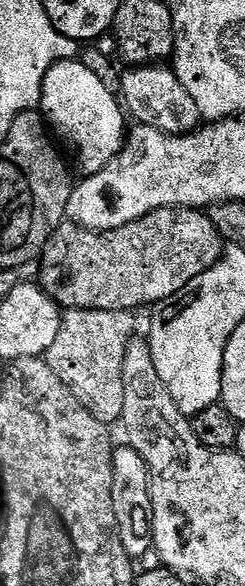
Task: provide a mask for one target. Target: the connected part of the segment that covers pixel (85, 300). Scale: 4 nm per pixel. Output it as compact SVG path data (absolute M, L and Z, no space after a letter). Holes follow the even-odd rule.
M168 207L159 209L150 215L144 215L141 219L131 221L114 231L89 231L86 227L76 225L62 225L54 231L53 235L46 243L44 251L39 256L41 263L40 286L43 289L51 289L50 296L54 299L58 307L62 309L72 309L74 311L95 311L95 305L115 305L115 301L121 301L121 293L113 293L113 283L109 283L109 291L99 291L101 287L101 275L103 273L91 273L91 255L141 255L141 259L133 259L133 271L137 271L137 277L133 277L133 287L129 293L129 303L134 309L145 307L148 303L160 305L166 299L170 299L175 293L179 293L195 277L199 277L207 269L211 269L221 260L223 250L223 237L215 229L215 225L209 220L208 214L197 209L188 207ZM61 261L71 263L75 271L79 271L81 277L77 279L77 285L65 285L61 281Z

